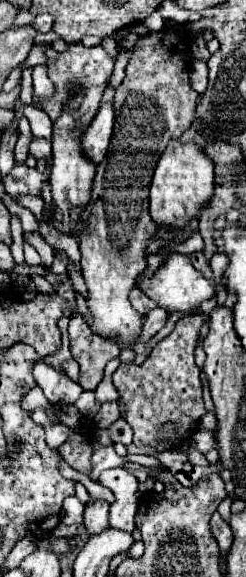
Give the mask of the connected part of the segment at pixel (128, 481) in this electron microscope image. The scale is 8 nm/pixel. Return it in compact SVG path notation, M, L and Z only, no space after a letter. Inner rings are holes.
M114 469L114 473L104 471L100 475L100 483L108 487L116 501L110 505L110 527L118 527L122 531L134 531L134 517L138 511L138 479L132 471Z

